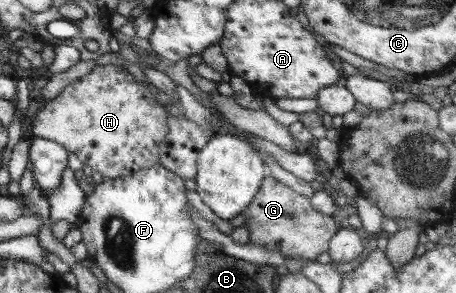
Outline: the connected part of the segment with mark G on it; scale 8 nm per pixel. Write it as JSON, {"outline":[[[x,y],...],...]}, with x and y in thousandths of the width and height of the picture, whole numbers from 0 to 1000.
{"outline":[[[590,594],[577,604],[566,648],[550,696],[524,727],[535,744],[533,771],[544,792],[546,829],[664,891],[691,891],[700,863],[715,857],[726,809],[746,782],[728,737],[693,720],[680,679],[660,672],[638,638],[618,631]]]}

